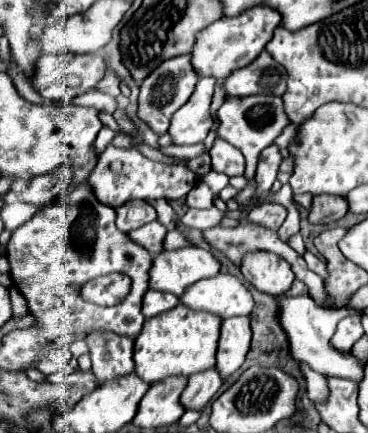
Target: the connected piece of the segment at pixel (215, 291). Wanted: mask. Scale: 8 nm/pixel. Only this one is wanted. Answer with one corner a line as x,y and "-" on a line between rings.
217,275
189,285
181,303
193,311
213,313
221,319
247,315
253,309
253,297
233,275

